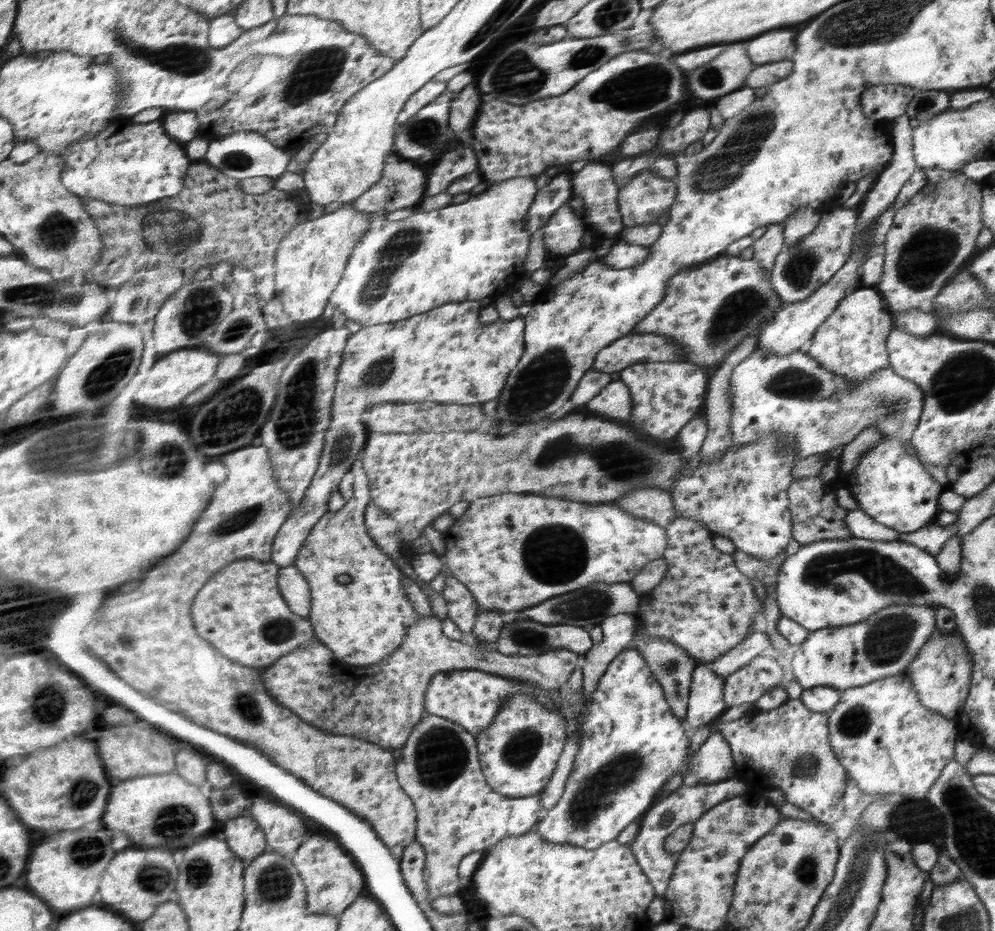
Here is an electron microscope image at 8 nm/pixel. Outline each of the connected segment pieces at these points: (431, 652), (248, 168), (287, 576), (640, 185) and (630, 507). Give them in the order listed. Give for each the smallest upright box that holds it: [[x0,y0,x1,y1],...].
[[263,617,581,750],[204,131,292,183],[277,564,311,619],[618,170,676,227],[610,488,675,527]]

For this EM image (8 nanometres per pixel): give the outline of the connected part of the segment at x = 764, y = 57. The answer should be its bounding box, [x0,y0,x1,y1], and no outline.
[746,30,794,66]

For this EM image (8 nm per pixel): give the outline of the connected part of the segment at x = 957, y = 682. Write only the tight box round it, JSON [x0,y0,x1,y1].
[905,627,972,719]

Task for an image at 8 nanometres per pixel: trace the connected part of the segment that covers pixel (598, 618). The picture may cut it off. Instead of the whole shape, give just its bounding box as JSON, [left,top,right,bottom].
[516,582,642,628]

